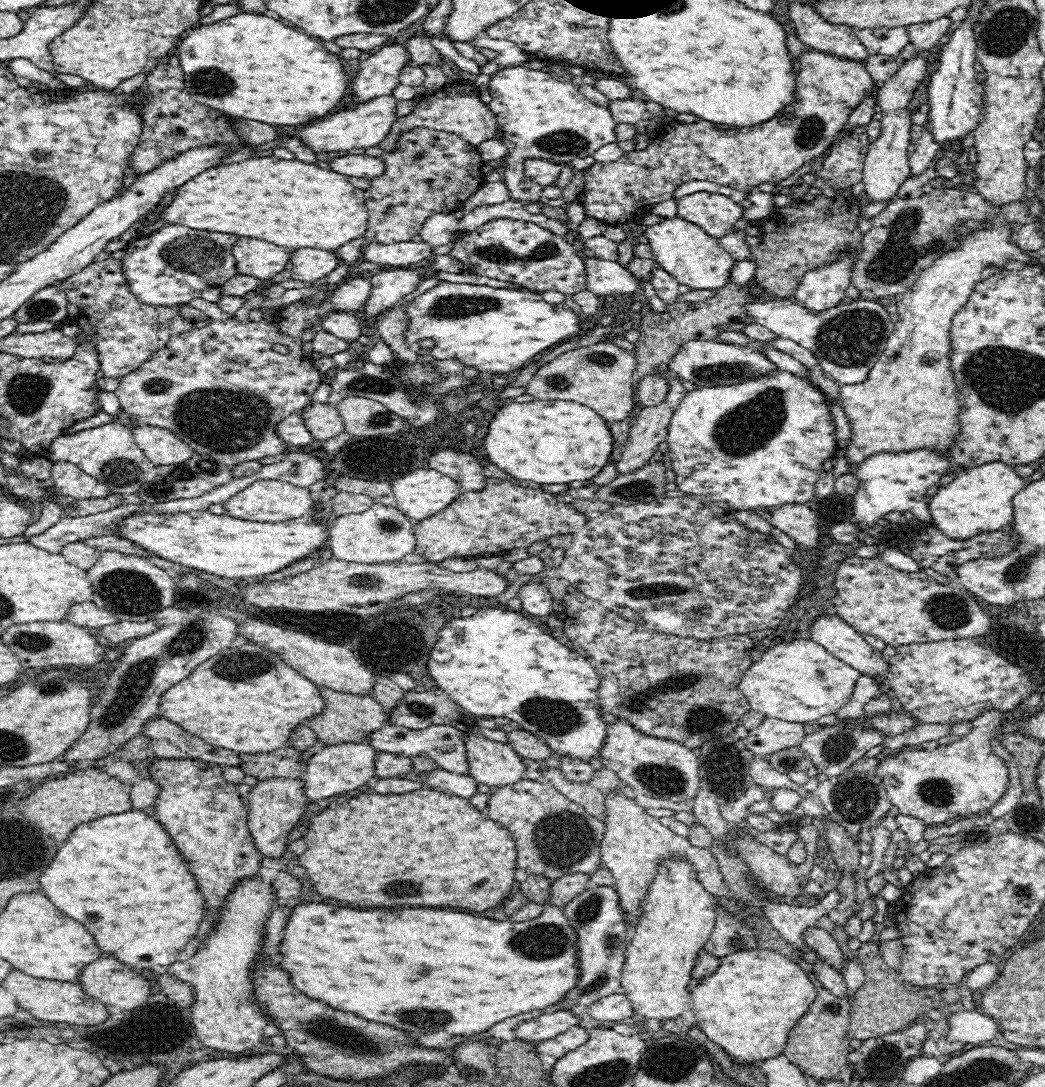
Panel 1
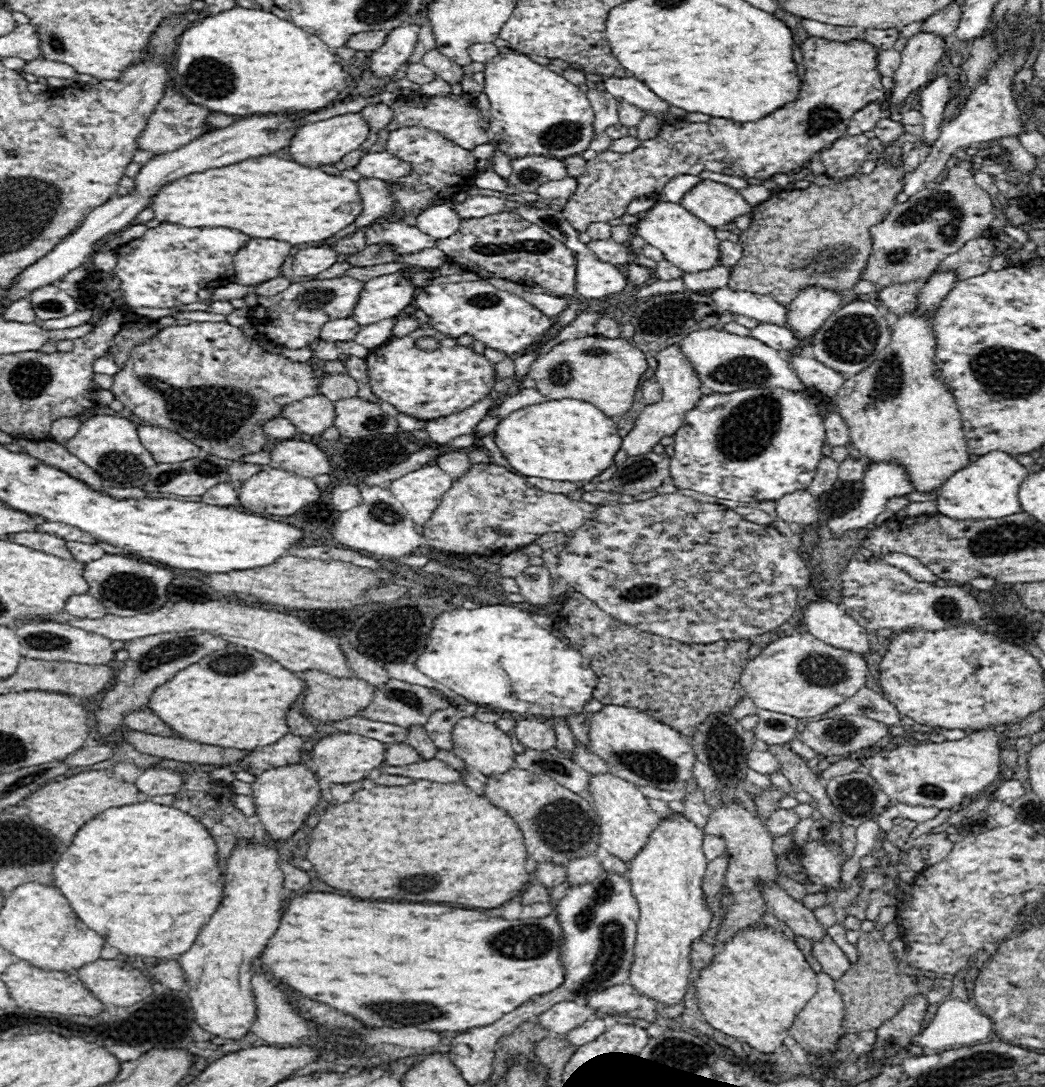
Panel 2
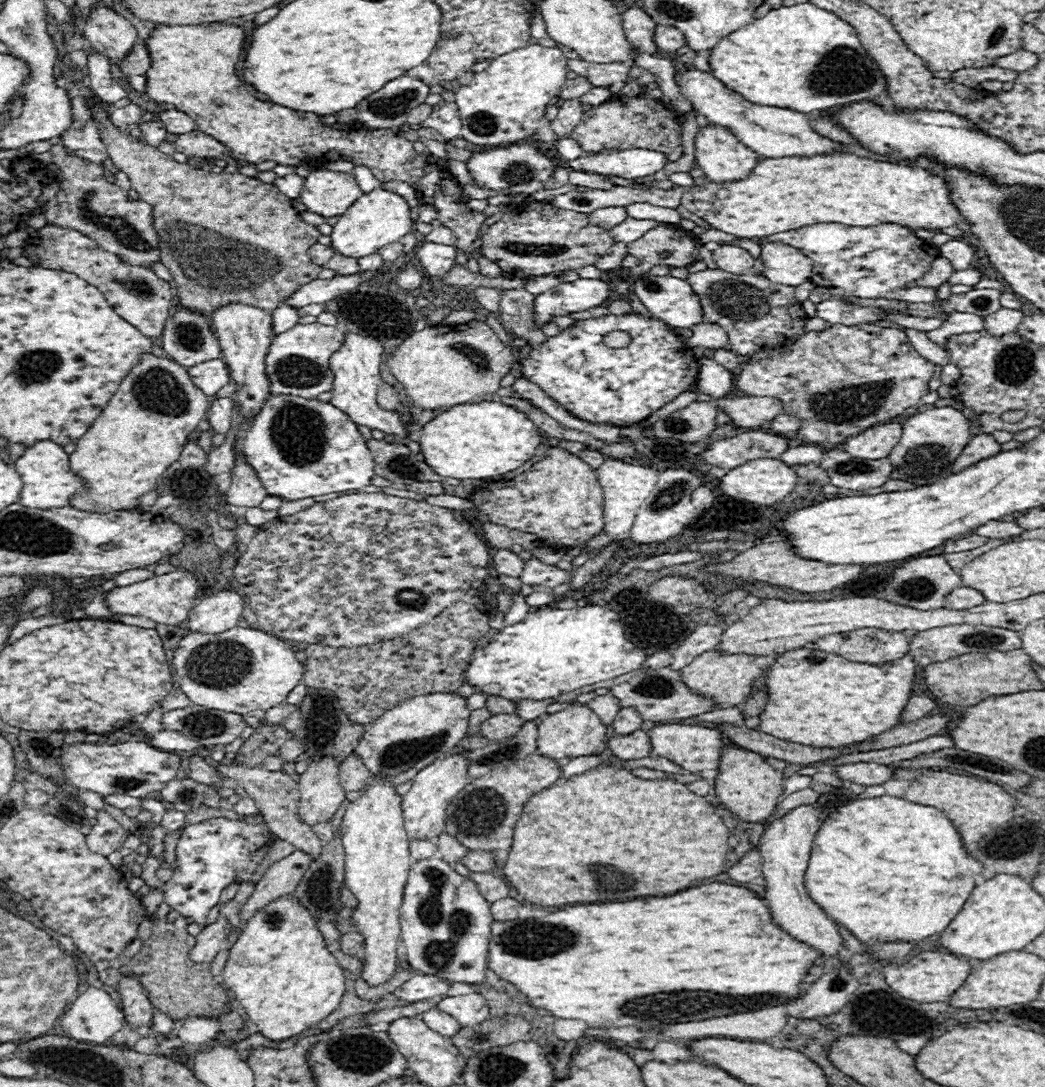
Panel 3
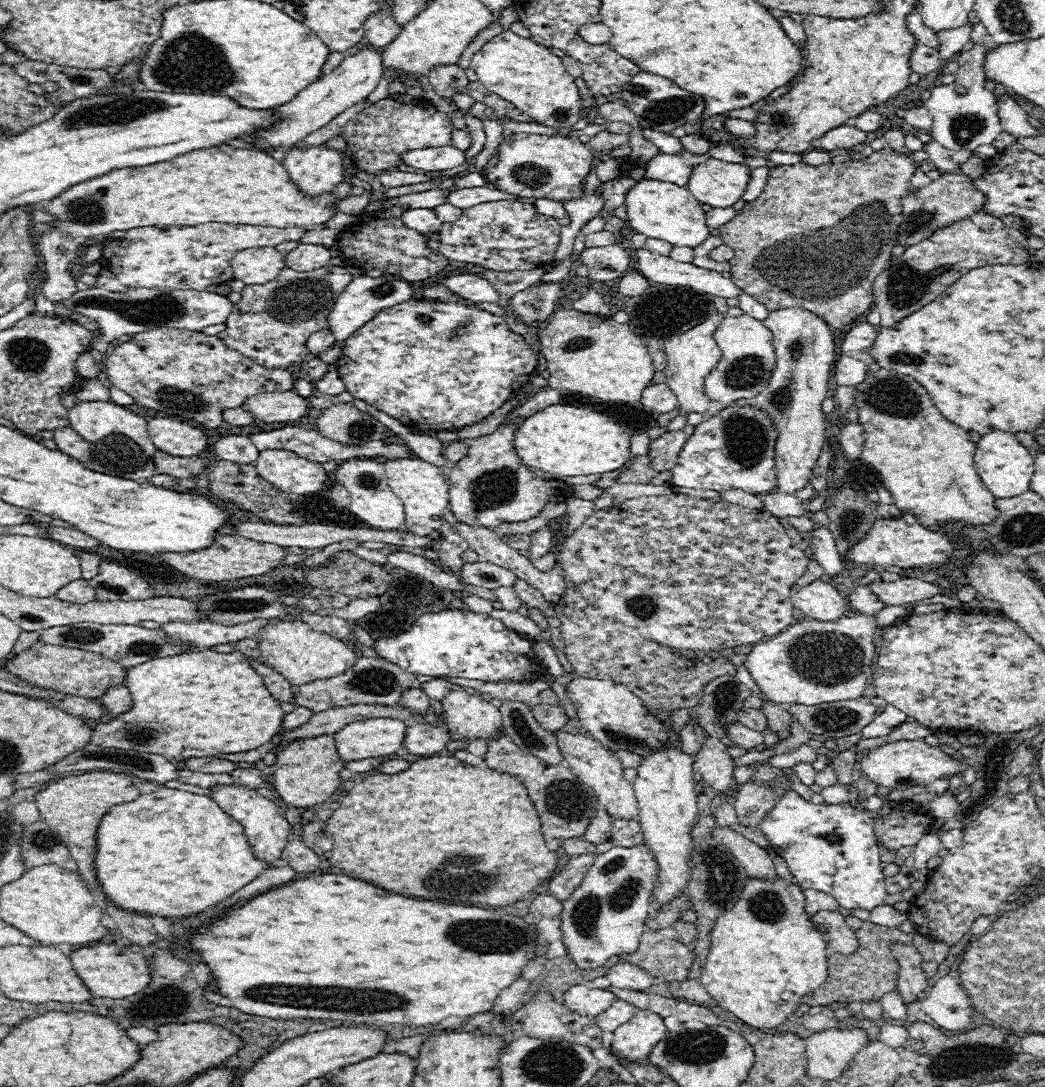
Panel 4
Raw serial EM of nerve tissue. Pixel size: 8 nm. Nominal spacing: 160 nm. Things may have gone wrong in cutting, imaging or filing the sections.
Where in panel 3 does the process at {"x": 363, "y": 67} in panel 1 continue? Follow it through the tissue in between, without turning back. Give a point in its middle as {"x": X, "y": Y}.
{"x": 639, "y": 29}

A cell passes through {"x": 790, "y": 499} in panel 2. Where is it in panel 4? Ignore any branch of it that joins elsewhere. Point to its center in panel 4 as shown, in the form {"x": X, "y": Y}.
{"x": 805, "y": 347}

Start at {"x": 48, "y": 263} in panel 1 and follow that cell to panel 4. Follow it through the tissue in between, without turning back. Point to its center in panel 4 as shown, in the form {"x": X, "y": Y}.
{"x": 356, "y": 78}

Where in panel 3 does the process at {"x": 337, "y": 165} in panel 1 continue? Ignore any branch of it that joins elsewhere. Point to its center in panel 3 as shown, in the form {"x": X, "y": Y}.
{"x": 628, "y": 165}

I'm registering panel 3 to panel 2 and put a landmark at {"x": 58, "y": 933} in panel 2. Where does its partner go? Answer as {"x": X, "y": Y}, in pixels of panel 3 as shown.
{"x": 986, "y": 933}

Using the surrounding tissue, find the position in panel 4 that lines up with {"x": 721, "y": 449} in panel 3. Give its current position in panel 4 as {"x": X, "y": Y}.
{"x": 323, "y": 449}

